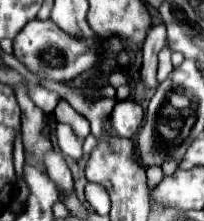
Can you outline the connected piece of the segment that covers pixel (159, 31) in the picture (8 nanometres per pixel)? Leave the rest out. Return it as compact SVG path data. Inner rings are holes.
M155 25L145 39L143 45L143 67L141 67L141 79L147 83L147 87L155 87L157 85L157 55L159 51L167 45L167 33L165 33L165 25Z

